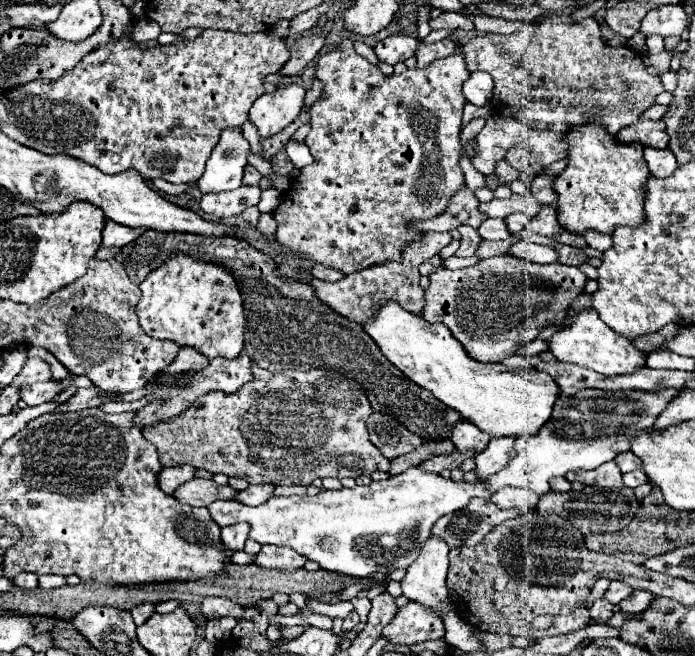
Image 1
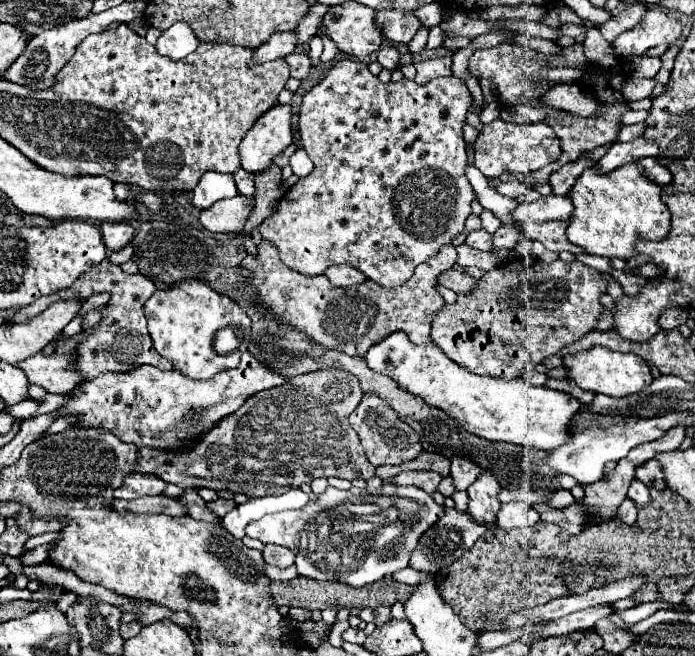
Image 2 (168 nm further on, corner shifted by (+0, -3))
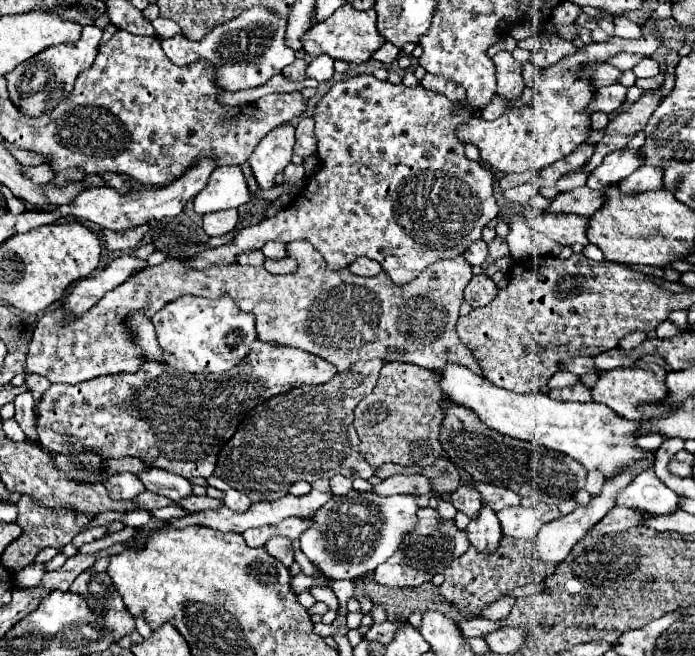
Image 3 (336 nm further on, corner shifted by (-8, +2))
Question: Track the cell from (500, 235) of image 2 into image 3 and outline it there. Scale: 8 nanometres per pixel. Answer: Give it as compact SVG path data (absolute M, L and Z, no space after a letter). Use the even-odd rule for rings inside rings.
M496 236L494 240L490 240L490 242L488 242L488 248L490 248L488 258L492 258L492 260L496 260L496 258L500 258L500 256L508 256L508 254L510 254L510 246L508 246L508 242L506 242L506 240L502 240L500 236Z

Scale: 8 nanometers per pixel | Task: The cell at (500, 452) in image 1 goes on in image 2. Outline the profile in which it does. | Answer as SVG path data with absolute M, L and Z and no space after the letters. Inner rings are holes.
M482 473L472 487L468 487L468 515L474 523L480 525L494 525L496 523L496 513L500 509L500 501L496 499L500 491L500 485L492 475Z

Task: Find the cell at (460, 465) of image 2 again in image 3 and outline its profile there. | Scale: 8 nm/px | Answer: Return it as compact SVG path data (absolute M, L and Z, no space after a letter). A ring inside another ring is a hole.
M466 482L466 484L458 486L452 492L452 498L450 500L456 506L456 510L466 512L470 518L474 518L478 514L478 510L482 508L480 494L476 494L476 484L474 482Z

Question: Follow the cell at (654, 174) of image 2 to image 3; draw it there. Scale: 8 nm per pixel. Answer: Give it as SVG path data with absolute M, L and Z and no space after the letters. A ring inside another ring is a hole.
M640 166L640 170L632 172L628 178L624 178L624 182L620 182L622 192L630 192L630 190L656 190L662 188L662 178L664 178L664 170L660 170L658 166Z

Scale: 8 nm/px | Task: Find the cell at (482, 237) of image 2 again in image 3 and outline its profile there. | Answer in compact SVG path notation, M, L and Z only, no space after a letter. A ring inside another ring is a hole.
M476 240L476 242L464 252L464 256L466 256L466 260L468 260L472 266L484 264L484 260L486 260L486 256L488 256L488 244L486 244L484 240Z

